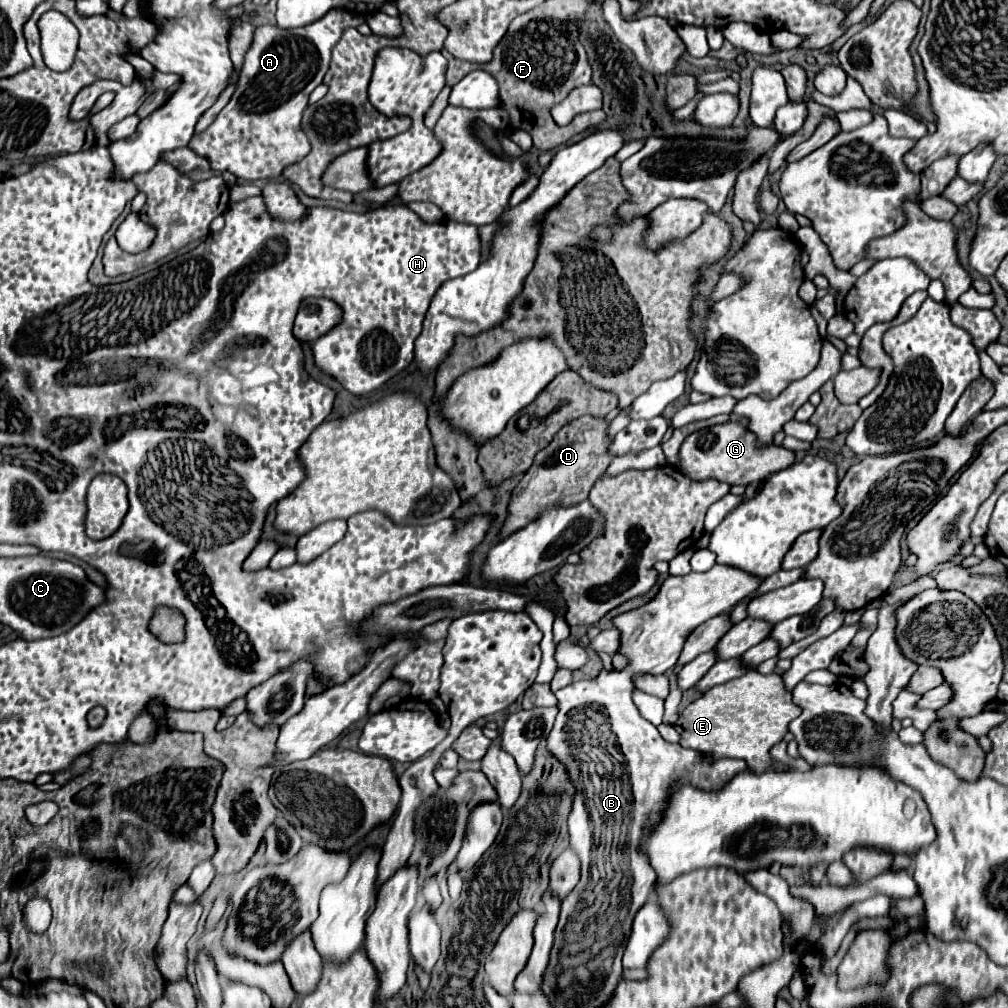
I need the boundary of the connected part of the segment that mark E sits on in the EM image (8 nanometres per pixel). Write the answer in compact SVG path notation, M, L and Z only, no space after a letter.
M751 670L741 678L713 686L699 700L691 702L681 712L674 728L680 732L679 744L683 748L697 750L711 760L741 758L751 772L763 774L773 762L769 750L783 740L789 722L799 714L801 708L793 704L791 692L785 688L781 676Z

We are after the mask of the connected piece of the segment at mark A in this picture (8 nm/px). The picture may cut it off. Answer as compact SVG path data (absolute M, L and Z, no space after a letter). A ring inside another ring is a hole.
M331 10L317 22L301 26L301 28L285 30L279 26L259 26L255 30L253 44L245 56L243 72L237 80L237 90L231 102L221 110L221 114L215 118L215 122L205 132L195 134L191 138L189 146L195 148L199 156L207 158L215 172L227 170L235 174L237 178L243 178L249 182L276 178L287 166L301 162L311 152L311 144L301 128L301 116L307 106L307 98L313 92L313 88L321 84L329 68L331 48L337 44L343 30L349 26L359 26L361 22L365 22L365 16L359 16L347 10Z

